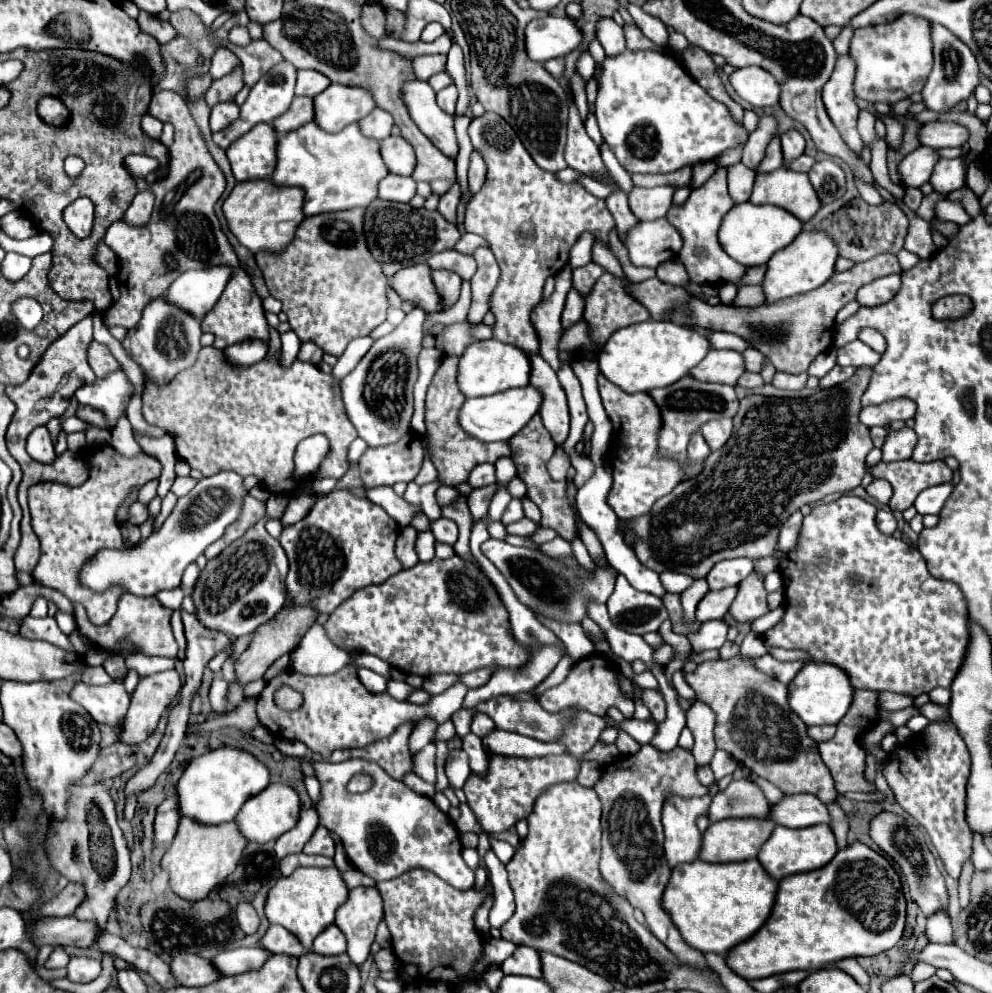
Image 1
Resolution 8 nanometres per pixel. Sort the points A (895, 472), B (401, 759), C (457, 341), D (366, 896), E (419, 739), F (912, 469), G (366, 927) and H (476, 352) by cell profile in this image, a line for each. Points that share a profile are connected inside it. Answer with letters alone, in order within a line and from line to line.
A F
B
C
D G
E
H

